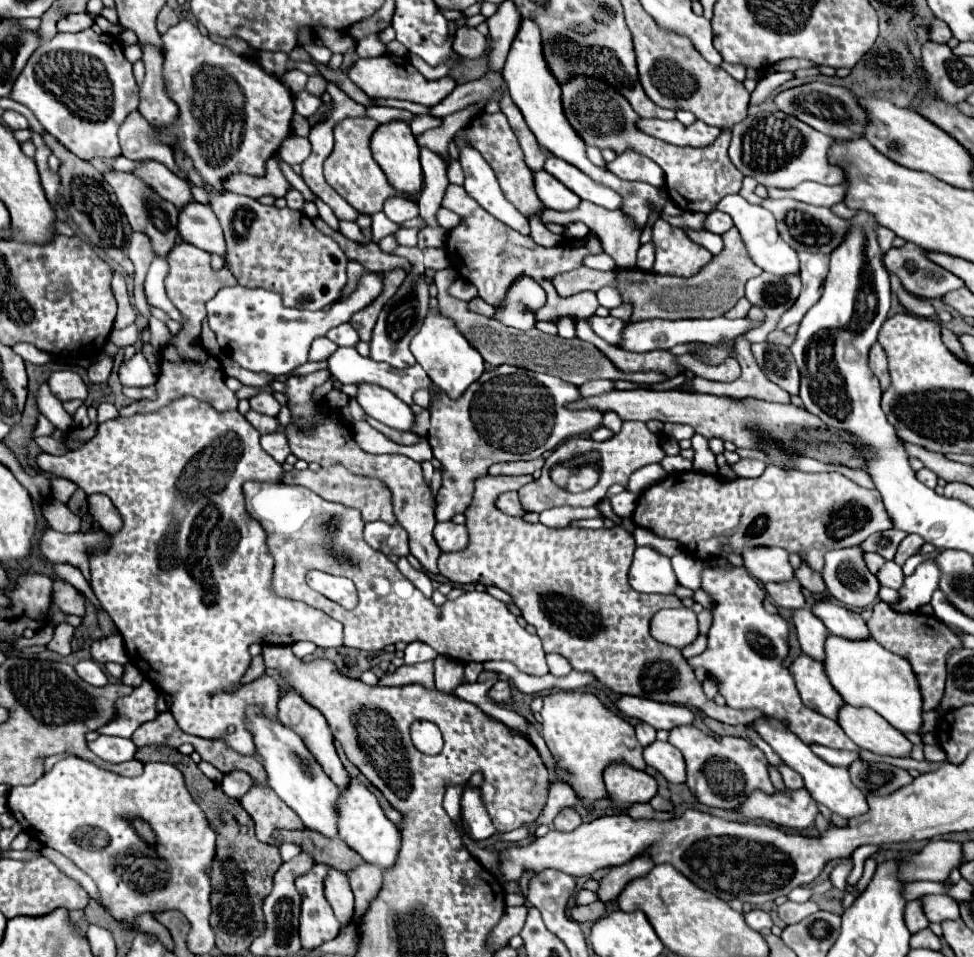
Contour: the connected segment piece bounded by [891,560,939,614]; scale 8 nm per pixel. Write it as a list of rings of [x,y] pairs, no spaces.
[[[933,560],[923,562],[915,574],[907,576],[903,586],[899,588],[899,600],[891,608],[901,614],[915,612],[919,606],[929,604],[933,592],[937,590],[939,582],[939,566]]]

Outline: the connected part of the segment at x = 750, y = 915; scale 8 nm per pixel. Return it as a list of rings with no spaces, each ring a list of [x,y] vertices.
[[[751,910],[751,912],[747,912],[747,914],[745,914],[745,920],[747,920],[747,924],[749,924],[753,930],[757,930],[757,932],[767,932],[767,930],[771,930],[771,926],[773,926],[771,916],[769,916],[767,912],[761,912],[761,910]]]

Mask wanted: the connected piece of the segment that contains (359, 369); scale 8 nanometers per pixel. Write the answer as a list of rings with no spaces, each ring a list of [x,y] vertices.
[[[337,348],[333,356],[329,356],[329,372],[337,376],[337,380],[341,384],[357,384],[357,382],[375,382],[375,384],[381,384],[385,388],[389,388],[397,398],[401,398],[405,404],[413,404],[411,400],[411,394],[417,390],[417,388],[429,388],[431,380],[429,376],[425,374],[425,370],[421,366],[409,366],[409,368],[403,368],[403,370],[397,370],[385,362],[375,362],[371,358],[363,358],[355,348]]]

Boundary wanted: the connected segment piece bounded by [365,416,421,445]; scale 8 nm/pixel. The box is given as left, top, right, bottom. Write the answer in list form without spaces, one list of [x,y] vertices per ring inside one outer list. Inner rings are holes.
[[[367,416],[366,422],[368,422],[373,428],[383,433],[387,438],[402,445],[413,445],[419,441],[420,436],[413,432],[397,431],[388,426],[380,423],[379,421]]]

